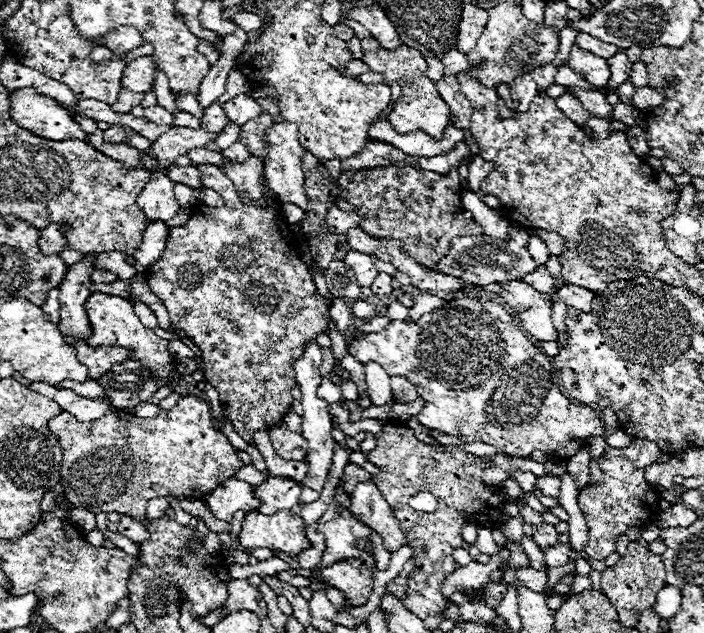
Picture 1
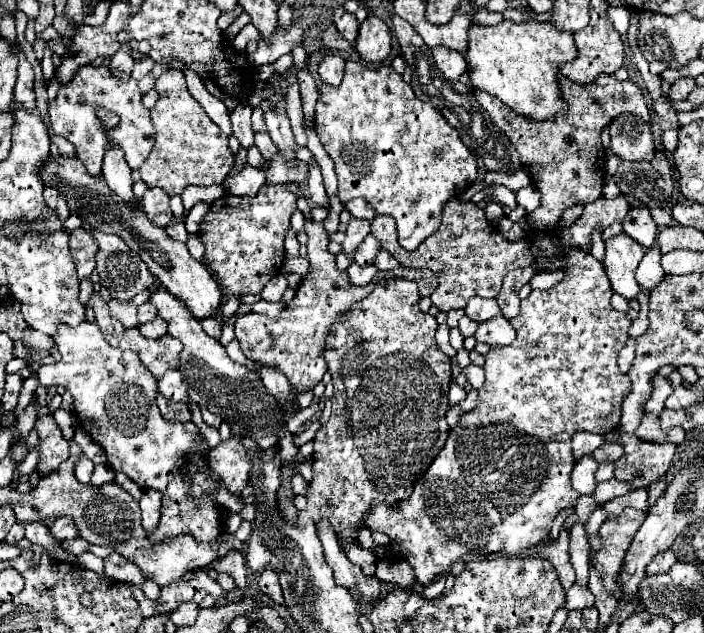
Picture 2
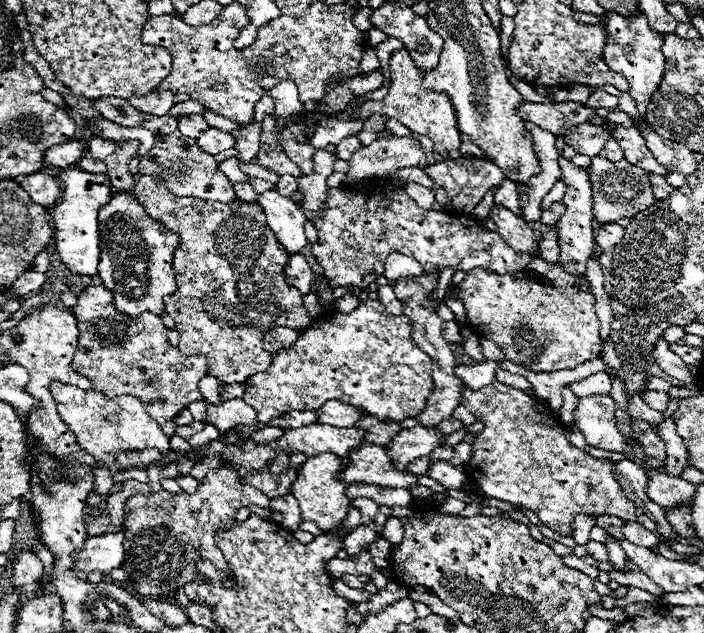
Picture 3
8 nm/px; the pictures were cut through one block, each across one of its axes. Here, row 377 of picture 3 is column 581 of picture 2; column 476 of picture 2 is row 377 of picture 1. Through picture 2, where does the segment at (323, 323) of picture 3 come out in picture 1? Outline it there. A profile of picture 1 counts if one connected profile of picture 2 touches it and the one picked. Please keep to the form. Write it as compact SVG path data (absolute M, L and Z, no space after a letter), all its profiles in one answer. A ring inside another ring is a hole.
M456 298L418 320L392 320L384 330L352 340L348 354L360 364L376 362L388 376L404 376L412 382L424 400L424 408L416 420L424 428L458 436L464 442L484 442L510 456L530 456L534 450L542 450L550 458L568 460L582 450L588 438L606 436L600 414L586 404L576 406L560 392L552 358L542 354L514 318L500 304L490 300Z

